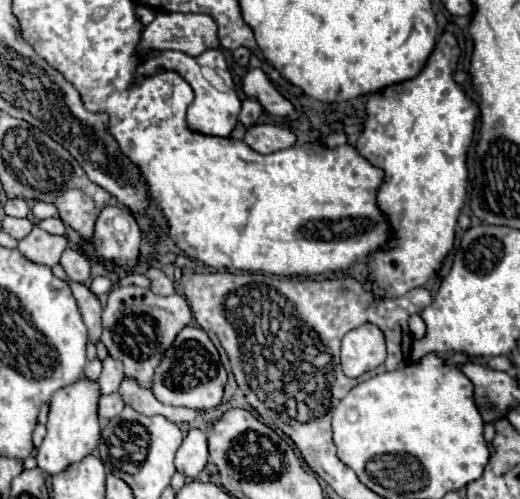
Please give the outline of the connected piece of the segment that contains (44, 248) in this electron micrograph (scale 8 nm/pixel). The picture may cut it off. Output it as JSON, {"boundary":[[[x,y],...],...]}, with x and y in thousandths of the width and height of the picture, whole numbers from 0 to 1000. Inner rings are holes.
{"boundary":[[[65,453],[62,465],[35,485],[35,501],[46,517],[81,533],[108,533],[115,525],[119,505],[131,497],[131,481],[123,473],[100,473],[81,457]]]}

